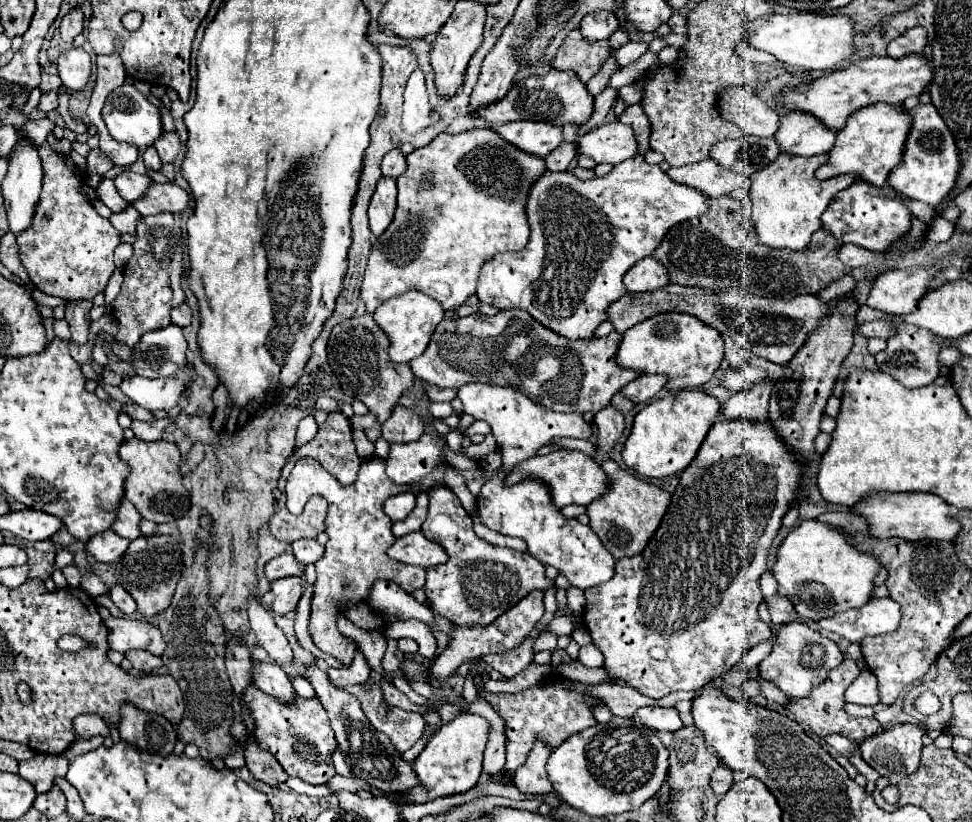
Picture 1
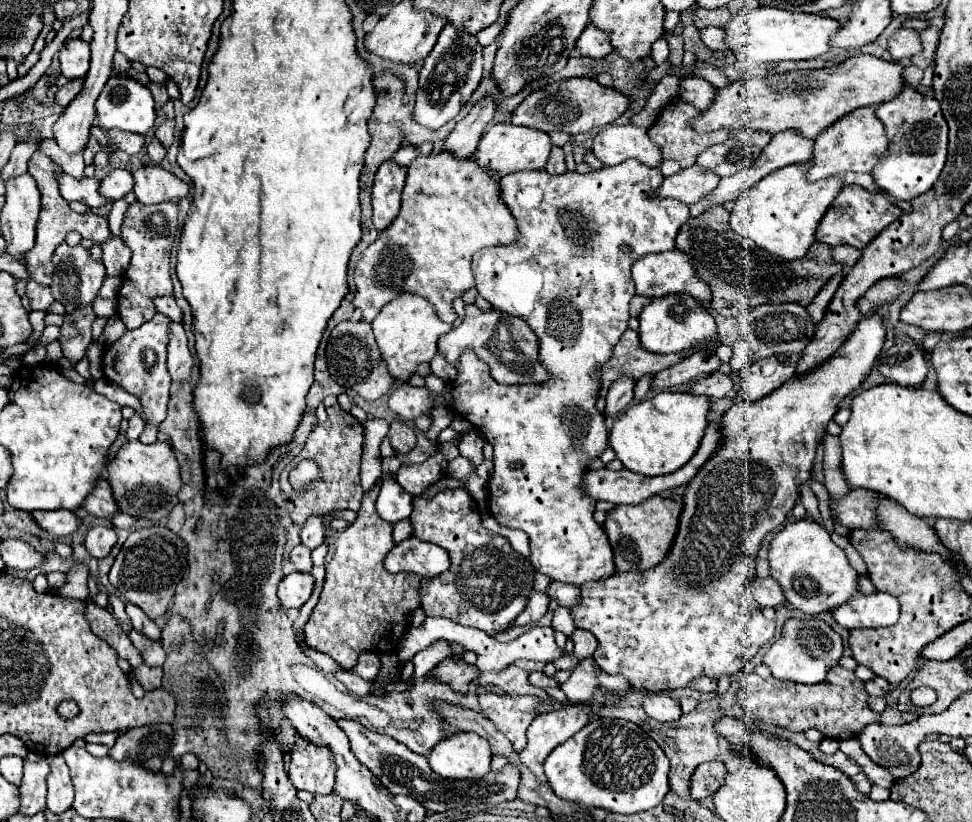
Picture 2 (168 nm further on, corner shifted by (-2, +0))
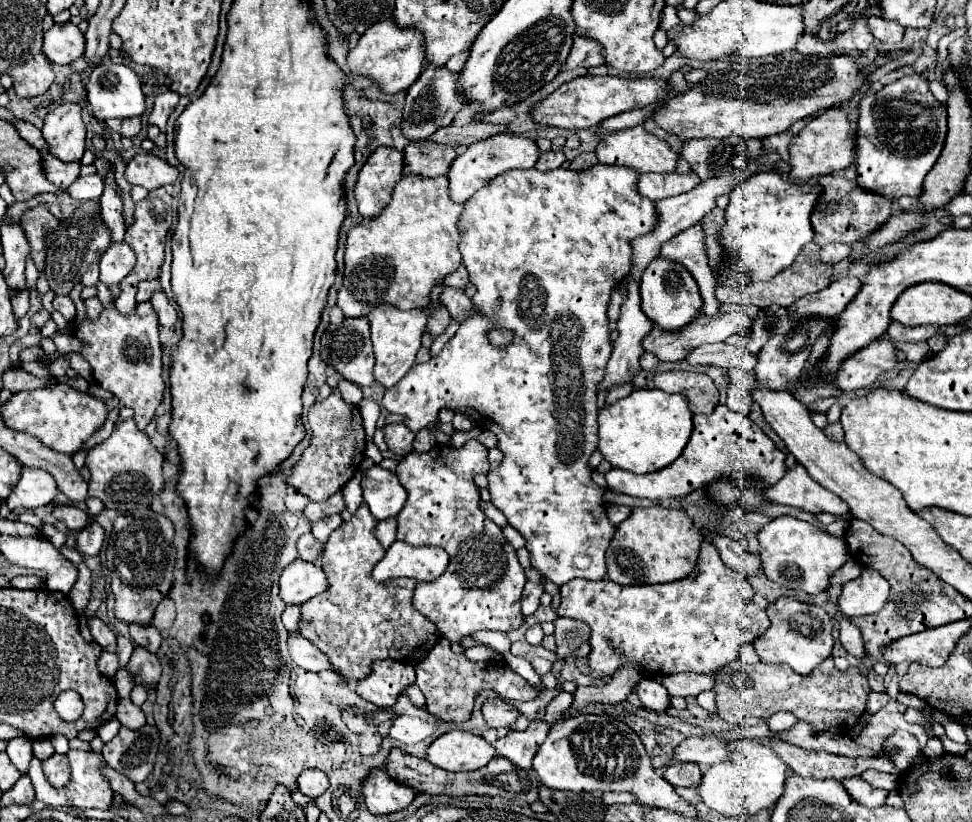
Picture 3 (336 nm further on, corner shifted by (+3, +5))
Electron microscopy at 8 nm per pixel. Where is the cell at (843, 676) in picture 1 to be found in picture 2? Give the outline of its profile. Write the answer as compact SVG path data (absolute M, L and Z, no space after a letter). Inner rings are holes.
M841 665L831 667L825 681L815 685L801 685L775 677L761 679L755 673L743 675L739 679L737 697L747 713L747 719L757 717L799 733L807 729L817 729L821 735L837 741L857 737L863 727L881 721L881 715L867 707L867 693L863 689L863 681L853 671L847 671Z

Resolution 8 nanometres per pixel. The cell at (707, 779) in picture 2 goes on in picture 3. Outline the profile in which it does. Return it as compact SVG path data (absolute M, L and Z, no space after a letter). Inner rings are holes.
M672 764L664 770L664 780L668 780L674 788L678 786L694 786L702 780L702 770L696 764Z

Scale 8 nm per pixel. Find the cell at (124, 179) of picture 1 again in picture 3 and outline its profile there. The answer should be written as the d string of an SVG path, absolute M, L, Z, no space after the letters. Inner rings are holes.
M92 174L92 176L80 176L70 188L68 188L68 194L74 198L74 200L98 200L102 196L102 190L104 190L104 182L98 174Z

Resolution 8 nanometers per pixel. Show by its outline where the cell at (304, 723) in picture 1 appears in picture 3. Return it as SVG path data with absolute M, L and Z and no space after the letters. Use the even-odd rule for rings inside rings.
M306 770L298 778L298 790L310 798L318 798L328 790L328 776L322 770Z

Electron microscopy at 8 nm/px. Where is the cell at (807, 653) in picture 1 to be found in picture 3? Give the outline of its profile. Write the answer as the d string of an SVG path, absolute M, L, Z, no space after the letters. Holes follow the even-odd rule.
M780 596L766 608L770 626L764 634L754 640L756 654L766 664L788 664L798 674L810 674L820 662L824 662L832 652L832 620L830 616L814 606L800 602L796 598Z

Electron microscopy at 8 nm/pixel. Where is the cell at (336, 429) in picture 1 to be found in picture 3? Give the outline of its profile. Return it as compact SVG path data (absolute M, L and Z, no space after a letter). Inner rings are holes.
M334 390L326 400L312 404L312 408L308 410L308 422L312 428L312 442L288 476L288 484L292 484L310 500L326 500L342 490L342 486L354 476L358 464L364 458L366 440L362 416L356 406L344 402L340 392Z

